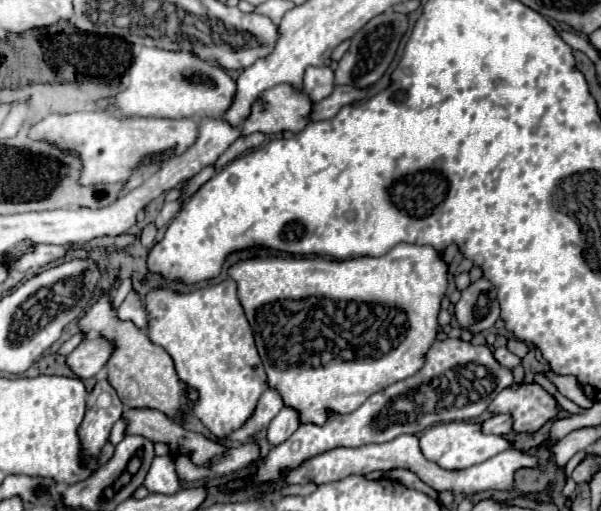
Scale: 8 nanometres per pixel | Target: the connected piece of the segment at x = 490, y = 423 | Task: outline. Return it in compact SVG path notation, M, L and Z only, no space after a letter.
M499 414L499 416L491 416L487 422L483 422L483 432L491 432L491 434L513 434L513 418L511 414Z

